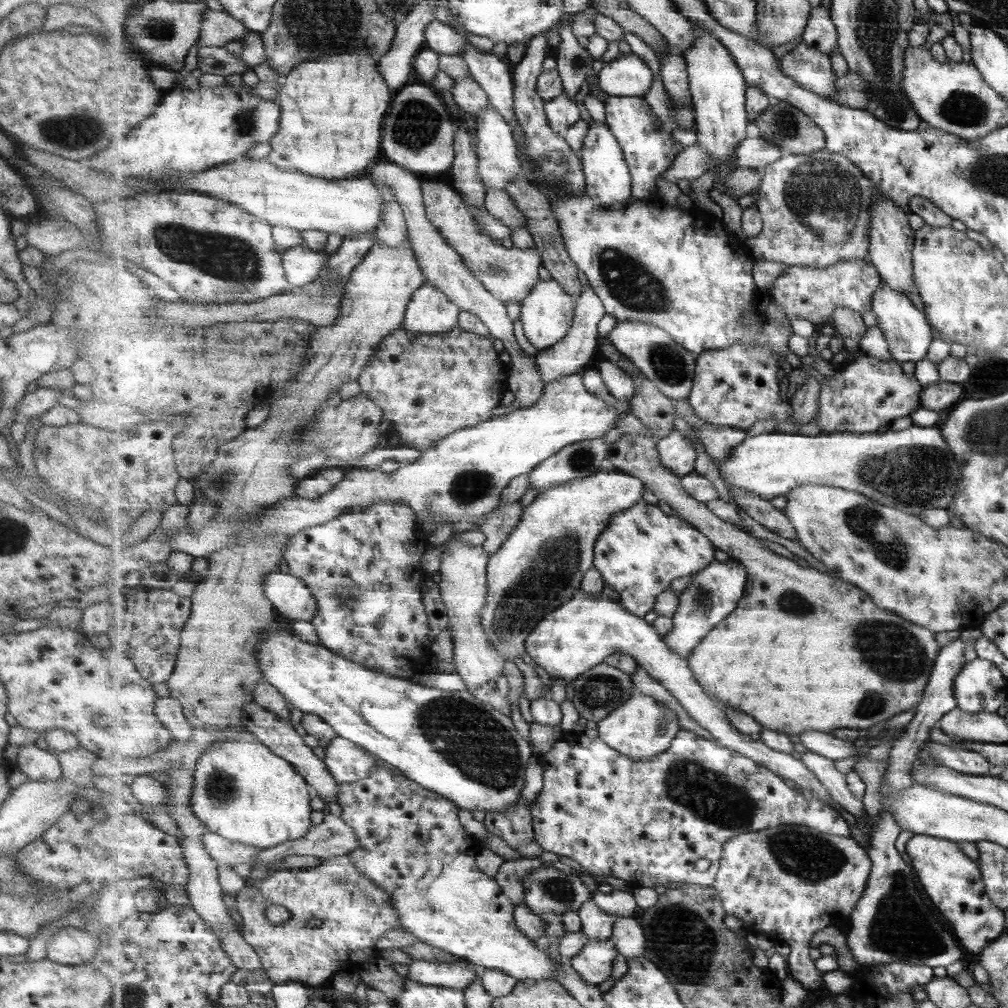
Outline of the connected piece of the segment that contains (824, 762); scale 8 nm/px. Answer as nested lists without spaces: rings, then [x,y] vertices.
[[[811,751],[802,754],[801,760],[812,770],[827,790],[830,796],[855,818],[868,818],[863,802],[853,796],[847,784],[847,776],[837,770],[834,760],[825,758]]]

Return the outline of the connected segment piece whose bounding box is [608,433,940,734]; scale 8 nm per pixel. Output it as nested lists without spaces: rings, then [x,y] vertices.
[[[643,433],[626,434],[621,440],[617,440],[615,445],[610,446],[608,465],[640,478],[644,482],[644,486],[653,492],[658,497],[658,500],[666,502],[678,516],[690,522],[697,530],[705,534],[717,549],[726,552],[729,558],[736,558],[748,570],[748,588],[744,598],[740,600],[740,605],[724,621],[721,621],[707,637],[701,640],[689,659],[687,659],[689,667],[693,668],[693,675],[697,676],[697,682],[701,684],[701,687],[705,688],[705,693],[718,703],[725,702],[731,708],[753,716],[763,728],[771,728],[771,730],[785,732],[785,734],[805,734],[809,730],[819,730],[819,732],[831,734],[841,728],[875,730],[881,724],[893,718],[893,716],[897,716],[901,712],[907,712],[911,708],[917,708],[928,684],[929,674],[933,670],[937,654],[940,652],[940,644],[937,644],[935,634],[923,626],[917,626],[917,623],[911,622],[909,619],[901,618],[901,615],[895,614],[891,610],[885,610],[877,606],[877,603],[874,602],[869,594],[853,583],[845,582],[828,572],[819,572],[819,570],[813,569],[811,566],[803,567],[801,564],[797,564],[795,559],[789,559],[777,554],[777,552],[773,552],[771,548],[767,548],[767,544],[764,544],[761,539],[751,535],[736,524],[725,522],[725,519],[719,518],[706,503],[698,501],[692,495],[687,494],[682,485],[681,477],[673,474],[672,470],[662,465],[660,454],[657,451],[657,444],[658,440],[643,435]]]

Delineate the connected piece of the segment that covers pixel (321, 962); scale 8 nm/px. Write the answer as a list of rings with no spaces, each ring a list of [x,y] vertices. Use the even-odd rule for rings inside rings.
[[[336,856],[328,859],[322,859],[319,865],[314,867],[309,867],[306,869],[279,869],[277,871],[270,871],[269,877],[265,877],[263,880],[255,881],[248,880],[248,884],[243,890],[237,894],[237,909],[239,909],[240,916],[243,918],[243,931],[241,934],[246,938],[246,941],[254,946],[262,958],[262,963],[264,970],[271,977],[271,980],[276,984],[285,984],[286,982],[302,982],[304,985],[308,986],[321,986],[325,983],[330,983],[333,976],[337,972],[342,972],[345,970],[353,969],[358,967],[360,964],[380,956],[380,950],[378,948],[378,940],[387,935],[393,930],[403,929],[401,926],[401,921],[398,915],[398,910],[392,901],[392,896],[383,888],[380,887],[371,878],[365,876],[356,865],[356,862],[349,856]],[[277,904],[279,906],[284,906],[292,915],[284,922],[285,924],[279,924],[275,926],[268,919],[268,908]],[[310,918],[318,918],[322,921],[322,925],[318,928],[310,928],[308,926],[307,920]]]

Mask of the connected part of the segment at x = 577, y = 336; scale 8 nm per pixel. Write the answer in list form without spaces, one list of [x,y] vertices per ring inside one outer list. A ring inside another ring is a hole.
[[[590,283],[584,287],[581,298],[576,301],[576,313],[574,323],[563,341],[558,342],[549,349],[538,350],[535,354],[537,366],[539,367],[542,381],[551,384],[553,380],[581,373],[582,369],[592,363],[596,363],[599,358],[598,348],[601,345],[601,336],[598,328],[599,323],[606,315],[605,304],[597,293],[592,289]]]

